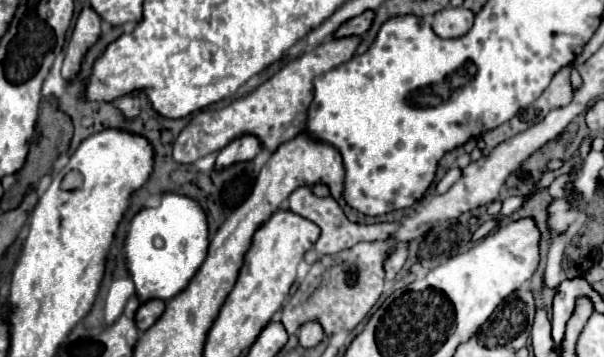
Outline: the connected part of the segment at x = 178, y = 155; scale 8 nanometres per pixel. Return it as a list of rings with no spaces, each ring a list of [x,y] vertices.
[[[359,36],[327,40],[317,48],[313,48],[309,54],[303,54],[287,62],[277,74],[273,74],[267,82],[263,82],[247,96],[233,100],[229,106],[221,110],[203,110],[195,114],[173,144],[173,160],[179,164],[193,164],[195,160],[207,154],[219,152],[231,140],[241,138],[245,134],[257,136],[265,150],[275,152],[281,144],[293,140],[305,130],[307,108],[313,100],[313,78],[331,68],[337,68],[341,62],[347,62],[355,54],[357,46],[359,46]]]

